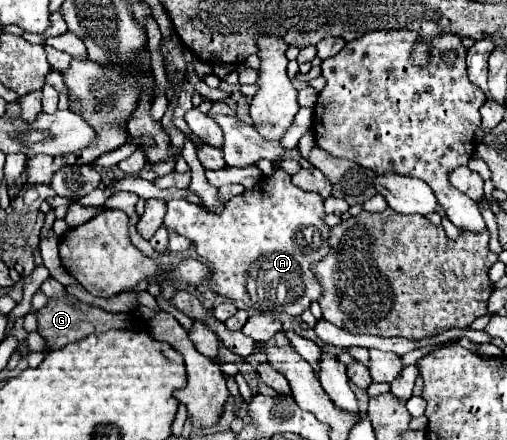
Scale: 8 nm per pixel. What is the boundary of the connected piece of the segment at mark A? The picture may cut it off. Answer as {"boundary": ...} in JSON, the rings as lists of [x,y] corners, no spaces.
{"boundary":[[[280,158],[274,160],[274,172],[270,176],[262,176],[252,190],[244,190],[244,194],[234,196],[226,202],[224,210],[218,214],[206,212],[202,206],[196,206],[186,200],[170,200],[166,202],[164,224],[170,230],[176,230],[184,238],[188,238],[196,254],[210,266],[208,286],[214,294],[240,300],[250,310],[256,312],[274,312],[274,314],[290,314],[300,316],[310,302],[318,300],[322,288],[312,272],[312,264],[322,260],[328,246],[328,226],[324,222],[324,200],[318,192],[304,192],[302,188],[290,182],[290,174],[280,168]]]}

